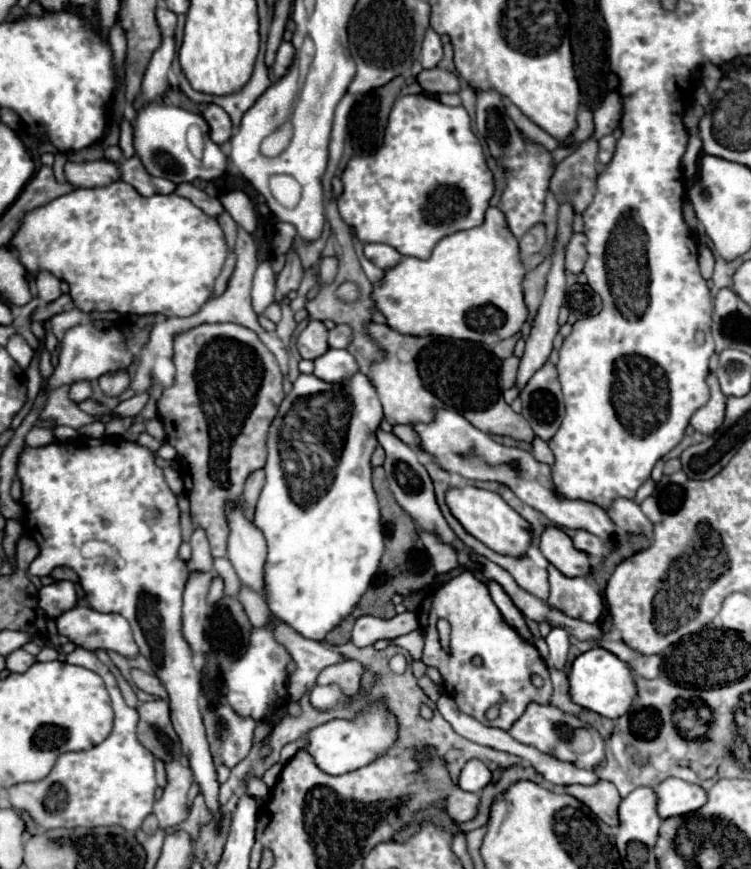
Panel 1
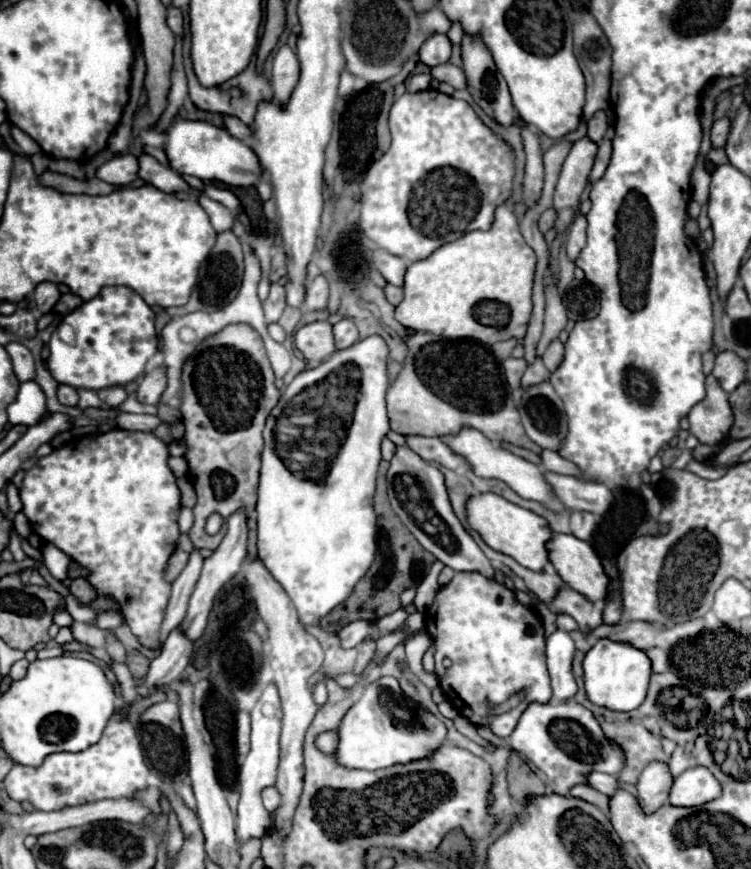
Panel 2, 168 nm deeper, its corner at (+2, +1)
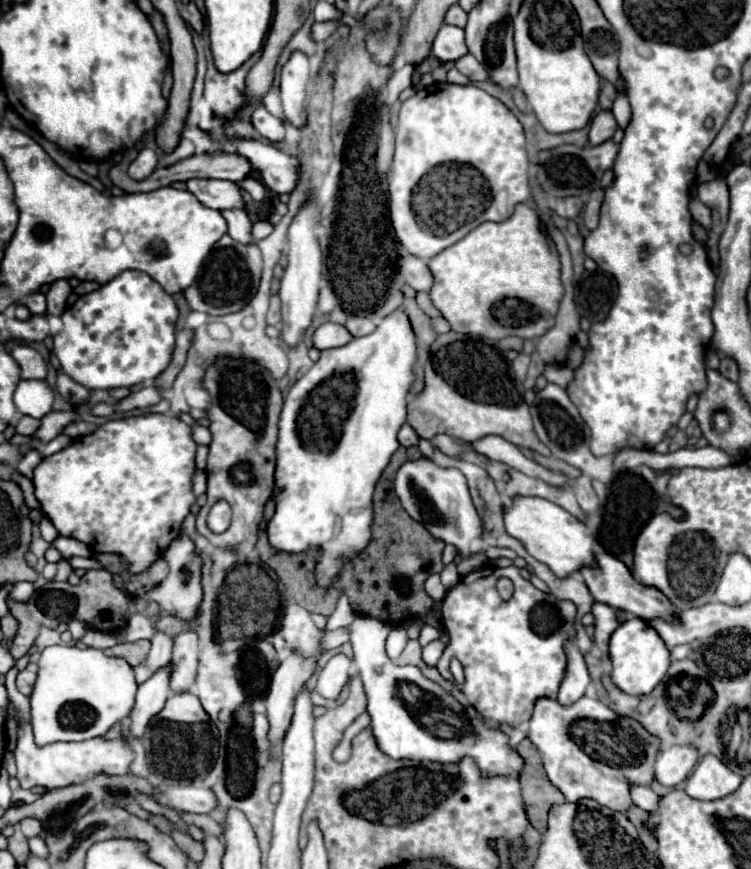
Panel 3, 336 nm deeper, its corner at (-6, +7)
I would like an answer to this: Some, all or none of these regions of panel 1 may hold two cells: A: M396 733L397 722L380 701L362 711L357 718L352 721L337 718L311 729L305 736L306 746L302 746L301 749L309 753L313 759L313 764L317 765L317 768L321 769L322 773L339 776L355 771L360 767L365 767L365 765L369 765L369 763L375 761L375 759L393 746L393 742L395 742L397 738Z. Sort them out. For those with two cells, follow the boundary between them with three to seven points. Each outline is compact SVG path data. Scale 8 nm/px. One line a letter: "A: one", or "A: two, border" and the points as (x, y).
A: one

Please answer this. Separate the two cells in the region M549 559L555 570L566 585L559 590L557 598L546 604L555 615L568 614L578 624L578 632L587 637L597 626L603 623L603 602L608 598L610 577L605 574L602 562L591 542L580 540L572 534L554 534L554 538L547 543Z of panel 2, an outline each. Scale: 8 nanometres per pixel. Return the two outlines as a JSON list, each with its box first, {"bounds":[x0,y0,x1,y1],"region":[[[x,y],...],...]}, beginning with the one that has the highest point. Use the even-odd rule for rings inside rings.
[{"bounds":[547,534,610,603],"region":[[[554,534],[547,543],[549,559],[555,570],[575,592],[579,592],[591,603],[603,603],[608,598],[610,577],[605,574],[602,562],[591,542],[580,540],[572,534]]]},{"bounds":[546,585,603,637],"region":[[[565,585],[557,593],[557,598],[552,603],[546,604],[555,615],[568,614],[575,619],[578,624],[578,632],[587,637],[597,626],[603,623],[603,604],[591,603],[585,596],[575,592]]]}]

